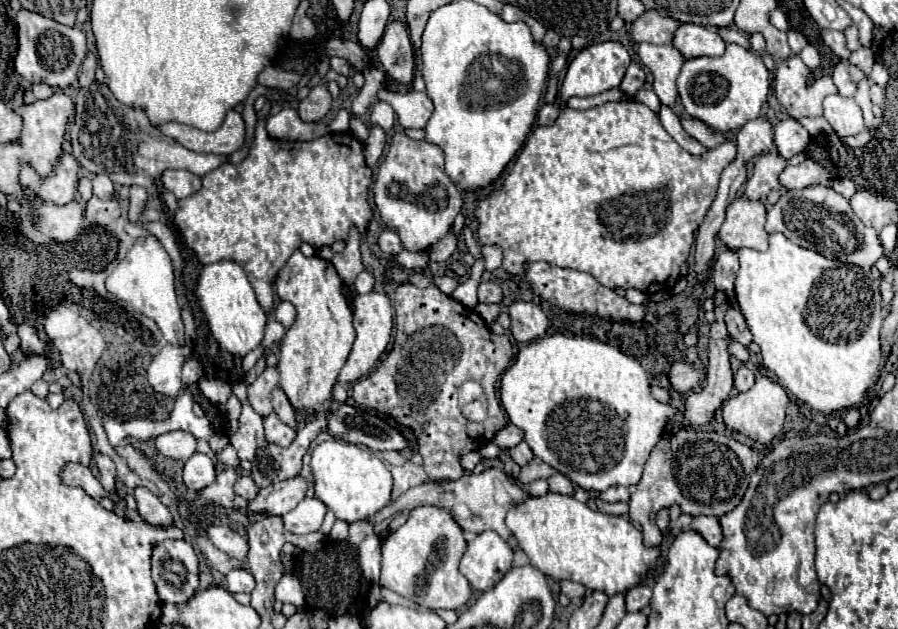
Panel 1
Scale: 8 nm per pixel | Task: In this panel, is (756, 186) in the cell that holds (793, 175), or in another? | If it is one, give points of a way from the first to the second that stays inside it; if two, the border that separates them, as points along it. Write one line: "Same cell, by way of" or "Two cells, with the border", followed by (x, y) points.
Two cells, with the border (783, 187), (779, 179), (780, 174), (782, 174), (784, 168), (786, 168), (787, 165)

